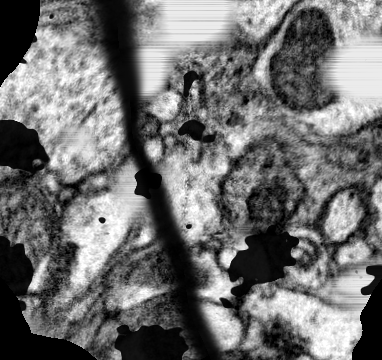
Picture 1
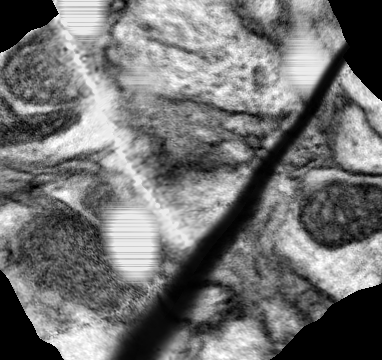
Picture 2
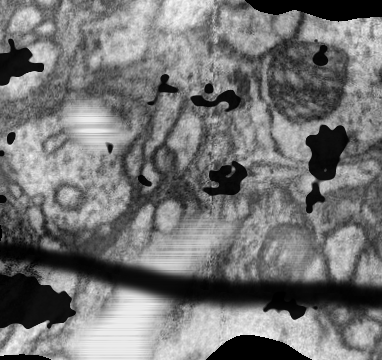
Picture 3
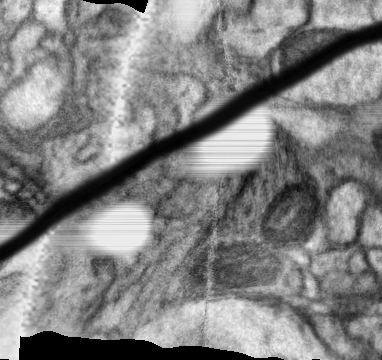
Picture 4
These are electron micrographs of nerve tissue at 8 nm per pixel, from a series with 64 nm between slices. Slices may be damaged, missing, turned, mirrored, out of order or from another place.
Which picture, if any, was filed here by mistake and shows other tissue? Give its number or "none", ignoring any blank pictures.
none

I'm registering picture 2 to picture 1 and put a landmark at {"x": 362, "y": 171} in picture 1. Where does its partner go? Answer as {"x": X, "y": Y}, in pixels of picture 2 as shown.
{"x": 259, "y": 297}

